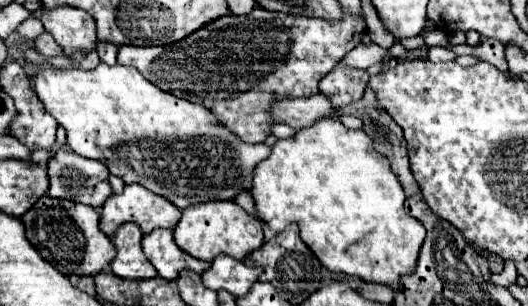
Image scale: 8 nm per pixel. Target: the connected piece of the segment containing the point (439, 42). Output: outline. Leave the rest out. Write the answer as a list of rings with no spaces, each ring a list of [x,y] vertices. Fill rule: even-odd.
[[[435,29],[434,31],[423,30],[420,35],[424,37],[425,44],[429,47],[432,46],[441,46],[445,49],[450,50],[449,39],[447,38],[447,34],[441,32],[441,30]]]

